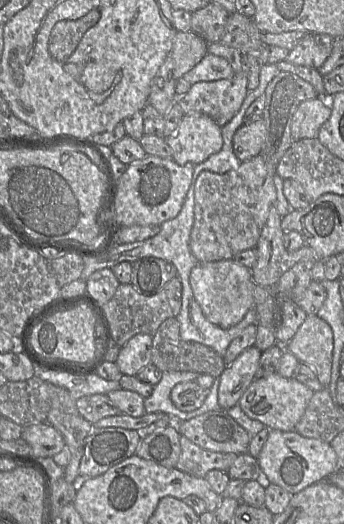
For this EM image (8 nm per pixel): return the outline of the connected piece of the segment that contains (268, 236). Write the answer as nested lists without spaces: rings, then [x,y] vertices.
[[[273,206],[255,247],[257,260],[251,272],[254,282],[262,287],[275,284],[285,272],[300,261],[317,261],[314,251],[306,244],[297,251],[290,252],[286,249],[281,219],[277,208]]]

